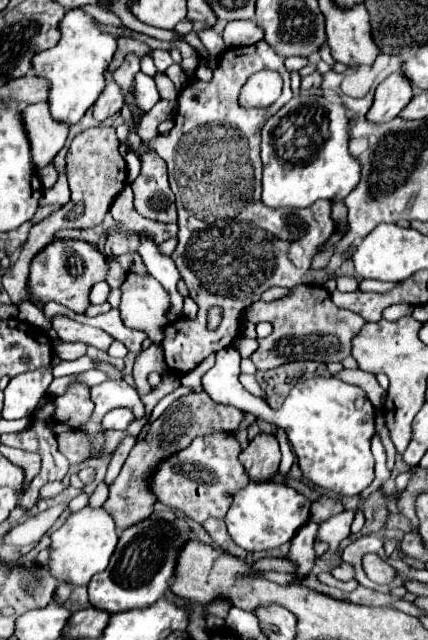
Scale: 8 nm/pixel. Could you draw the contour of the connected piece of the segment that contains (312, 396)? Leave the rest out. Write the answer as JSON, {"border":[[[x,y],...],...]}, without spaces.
{"border":[[[307,379],[291,389],[281,409],[271,409],[263,399],[251,401],[251,413],[281,427],[299,459],[301,473],[313,485],[337,495],[359,495],[375,479],[371,437],[375,433],[373,405],[365,391],[341,379]]]}

